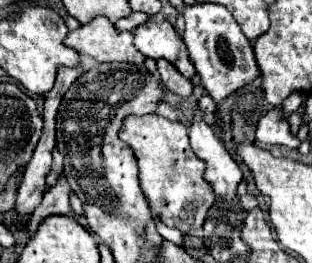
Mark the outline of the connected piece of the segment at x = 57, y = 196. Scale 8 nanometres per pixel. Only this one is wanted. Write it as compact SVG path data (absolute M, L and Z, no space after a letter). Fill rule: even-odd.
M60 177L60 181L56 183L56 187L48 189L44 193L44 199L42 203L36 207L36 211L32 213L32 217L28 219L28 239L36 233L38 225L50 217L50 215L70 215L72 209L70 209L70 187L66 183L66 177Z

